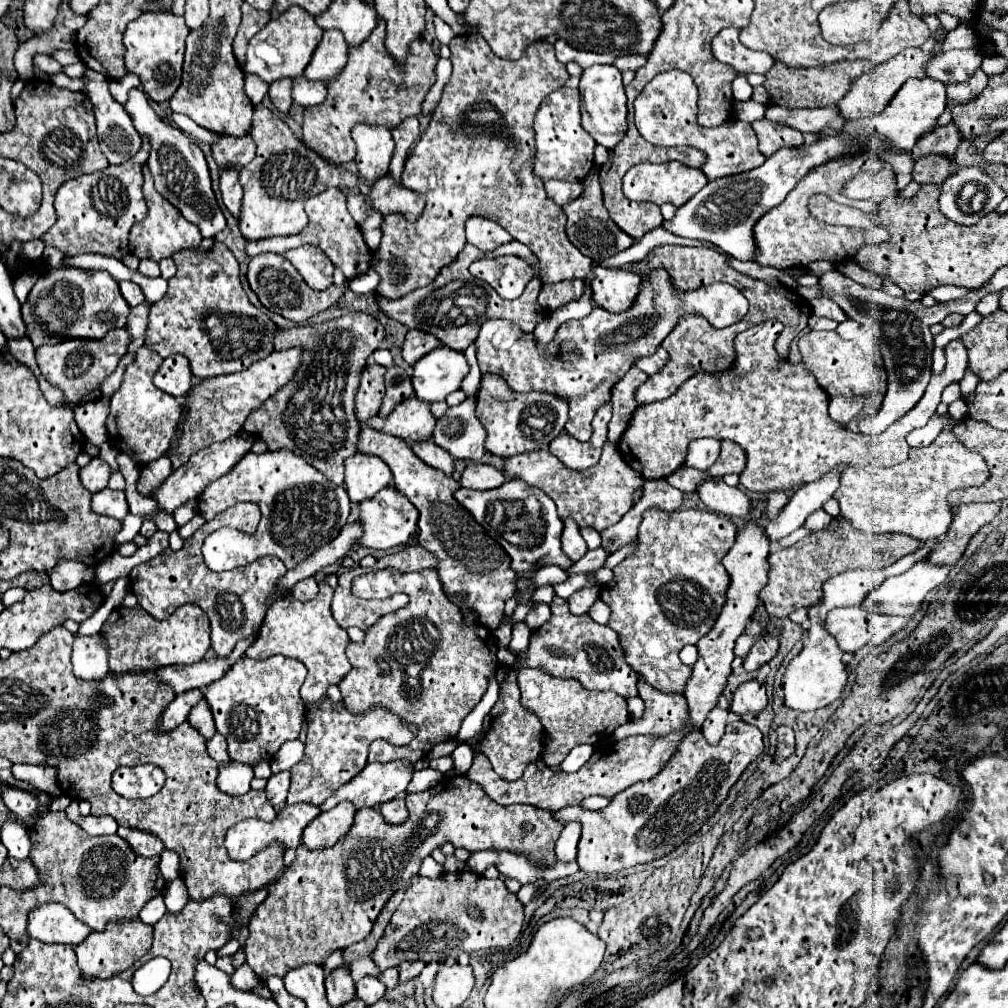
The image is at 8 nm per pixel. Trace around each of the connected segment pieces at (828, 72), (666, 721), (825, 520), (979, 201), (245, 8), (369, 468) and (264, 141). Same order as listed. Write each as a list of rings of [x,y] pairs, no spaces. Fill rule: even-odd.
[[[776,61],[772,69],[764,75],[764,87],[770,95],[770,103],[780,105],[784,109],[814,109],[814,107],[830,107],[836,105],[844,93],[850,91],[852,81],[856,81],[862,73],[870,71],[874,65],[870,61],[838,61],[824,67],[812,69],[790,69]]]
[[[644,679],[638,681],[638,691],[642,701],[646,703],[646,711],[640,719],[632,719],[630,723],[618,727],[614,731],[617,741],[632,735],[670,735],[674,731],[684,731],[688,725],[688,705],[684,695],[662,693]]]
[[[820,509],[820,511],[812,513],[812,515],[806,519],[804,527],[808,527],[808,529],[824,529],[824,527],[830,525],[830,521],[832,521],[832,517],[830,517],[824,509]]]
[[[962,167],[942,183],[942,187],[940,187],[940,209],[942,209],[942,215],[954,223],[974,225],[984,215],[994,211],[1004,197],[1006,197],[1004,189],[994,179],[990,179],[982,167]]]
[[[242,3],[242,23],[240,23],[236,39],[234,39],[234,55],[238,57],[240,65],[244,65],[246,45],[248,45],[250,37],[254,37],[270,19],[272,17],[268,11],[256,11],[252,5]]]
[[[356,453],[346,459],[346,491],[352,503],[362,503],[374,497],[380,489],[392,485],[392,473],[384,461],[374,455]]]
[[[264,105],[254,107],[250,137],[254,139],[258,151],[256,157],[240,169],[240,185],[244,187],[240,233],[248,241],[258,241],[274,235],[298,235],[308,225],[304,211],[306,197],[314,197],[330,187],[360,185],[354,173],[326,163],[312,149],[304,147],[300,139],[292,135],[290,127]]]

